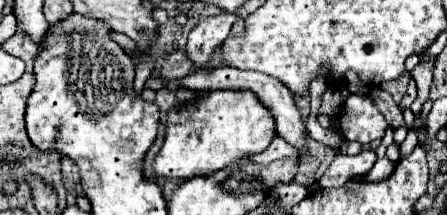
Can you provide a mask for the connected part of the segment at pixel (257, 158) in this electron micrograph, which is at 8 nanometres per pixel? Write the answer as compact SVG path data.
M279 135L273 139L273 143L263 151L263 153L257 153L257 155L249 155L249 157L243 157L243 159L249 159L249 161L255 161L255 163L271 163L271 161L277 161L277 159L283 159L283 157L291 157L291 159L297 159L299 153L295 147L291 147L285 139L281 139Z

